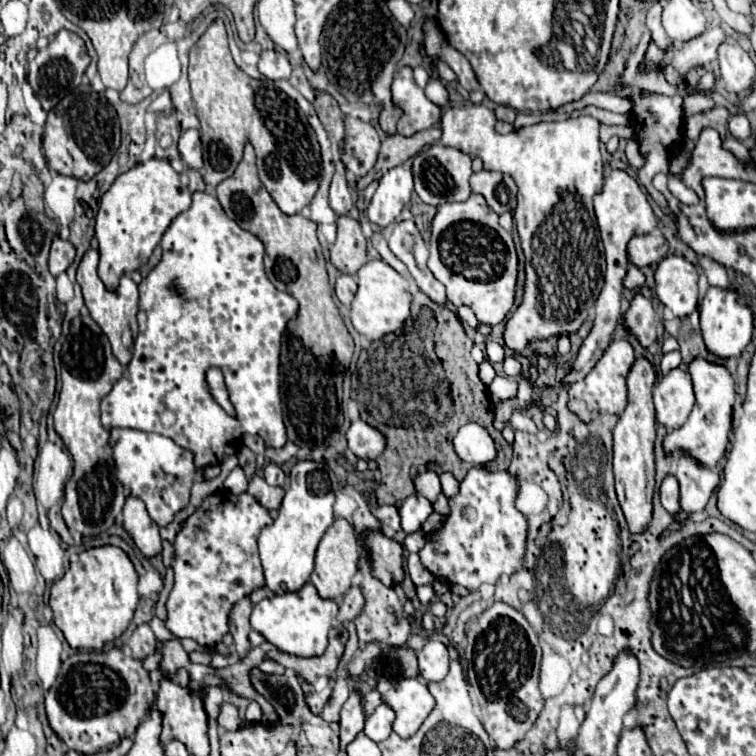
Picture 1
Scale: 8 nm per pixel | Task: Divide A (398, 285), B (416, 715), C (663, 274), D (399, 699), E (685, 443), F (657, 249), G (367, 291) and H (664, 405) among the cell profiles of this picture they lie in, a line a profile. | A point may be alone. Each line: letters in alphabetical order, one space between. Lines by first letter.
A G
B D
C
E
F
H

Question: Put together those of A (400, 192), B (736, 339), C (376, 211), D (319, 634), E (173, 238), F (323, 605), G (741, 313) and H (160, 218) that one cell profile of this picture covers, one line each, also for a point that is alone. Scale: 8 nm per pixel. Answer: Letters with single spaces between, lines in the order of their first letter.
A C
B G
D F
E
H

